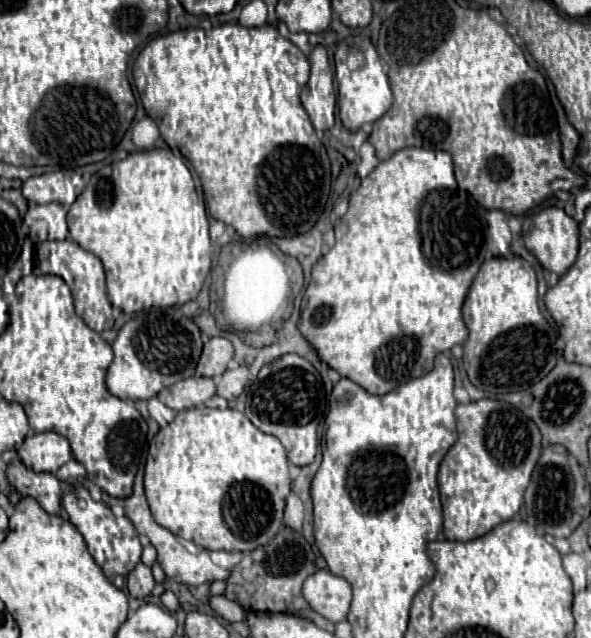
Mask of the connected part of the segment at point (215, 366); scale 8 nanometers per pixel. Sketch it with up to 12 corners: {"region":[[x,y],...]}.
{"region":[[226,337],[204,343],[196,375],[218,377],[234,357]]}

